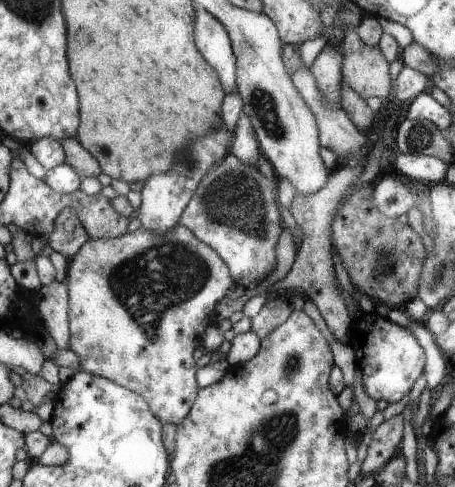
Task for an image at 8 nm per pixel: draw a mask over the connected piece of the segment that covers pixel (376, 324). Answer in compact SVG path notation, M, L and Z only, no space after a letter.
M363 312L351 324L348 335L348 344L354 348L357 357L356 374L361 377L363 389L371 399L377 402L385 400L391 404L409 395L413 383L421 377L425 365L423 346L417 343L410 331L376 313Z

